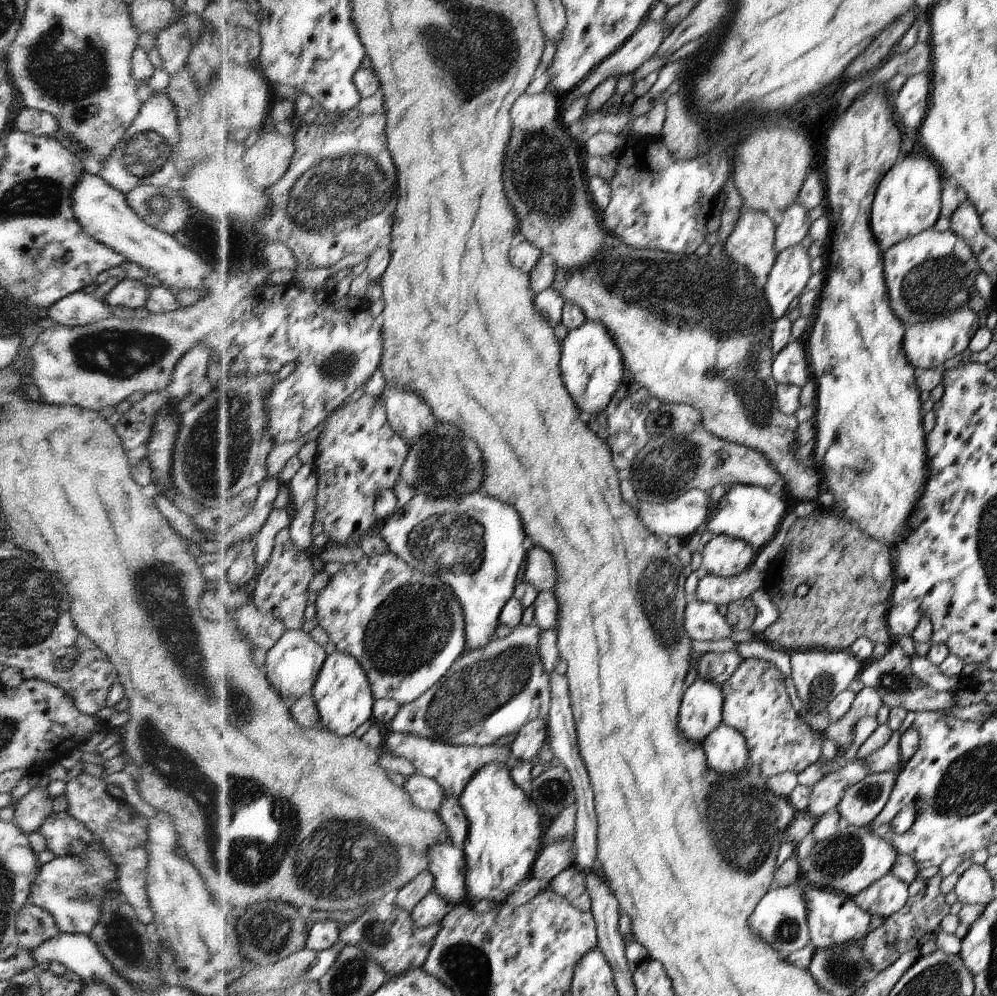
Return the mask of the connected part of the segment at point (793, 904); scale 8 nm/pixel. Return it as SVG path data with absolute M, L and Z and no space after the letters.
M795 881L784 887L773 887L758 902L753 916L749 918L751 929L782 955L789 956L811 942L809 934L809 899Z

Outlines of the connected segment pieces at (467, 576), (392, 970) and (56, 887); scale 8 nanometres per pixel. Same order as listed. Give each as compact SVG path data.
M480 492L440 499L420 493L382 526L381 533L393 554L420 572L440 576L454 588L465 608L467 650L489 645L497 634L498 614L516 592L518 572L527 553L518 512Z
M380 900L353 923L341 925L341 940L344 945L361 947L361 950L365 951L370 959L384 966L392 980L408 971L425 966L440 929L441 922L428 928L418 926L413 913L409 910Z
M96 841L80 857L66 855L65 857L54 857L54 859L41 865L36 880L30 887L28 901L44 910L47 910L59 928L60 933L89 935L98 922L101 915L100 905L104 900L103 896L109 891L109 884L116 880L118 868L110 860L110 857L103 850L101 843Z

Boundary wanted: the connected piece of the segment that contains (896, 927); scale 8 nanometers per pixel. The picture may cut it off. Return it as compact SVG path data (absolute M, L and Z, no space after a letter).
M940 872L929 879L914 879L909 886L908 900L905 905L886 918L879 928L865 936L862 948L864 948L865 958L872 964L874 971L882 972L906 951L919 949L928 940L936 940L939 932L942 931L940 922L950 912L950 905L946 903L945 894L940 890L942 879Z

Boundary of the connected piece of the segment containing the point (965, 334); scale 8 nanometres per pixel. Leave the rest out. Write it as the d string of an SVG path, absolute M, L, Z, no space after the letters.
M970 307L958 309L957 312L945 314L944 317L919 322L916 325L910 325L908 334L906 334L906 358L914 363L919 374L925 370L943 365L948 358L961 354L972 341L977 330L980 328L981 318L979 312Z

